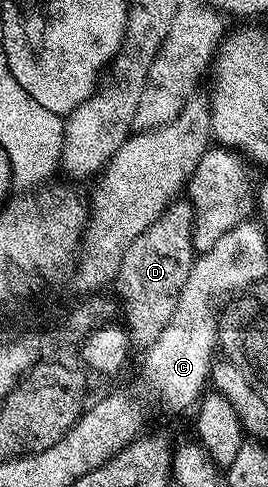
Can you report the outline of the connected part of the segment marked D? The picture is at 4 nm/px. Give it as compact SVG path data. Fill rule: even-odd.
M175 200L167 206L166 210L154 220L151 226L138 231L137 236L128 244L120 263L120 270L116 279L118 290L126 301L122 310L126 313L125 329L130 335L130 341L135 347L149 348L164 331L177 307L181 288L188 279L189 270L194 264L196 251L194 248L195 208L189 201Z

